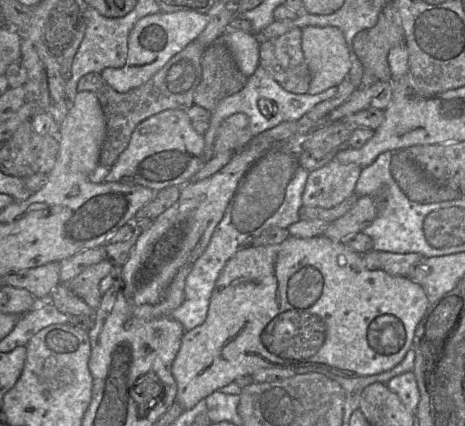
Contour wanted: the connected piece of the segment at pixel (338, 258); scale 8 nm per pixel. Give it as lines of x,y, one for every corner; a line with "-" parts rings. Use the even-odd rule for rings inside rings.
324,235
311,238
289,236
276,245
250,245
238,251
225,264
213,289
205,321
194,329
186,331
182,337
180,349
172,364
172,374
177,383
176,402
184,410
191,409
200,400
237,378
252,375
257,370
265,368
298,368
315,362
324,364
314,365
317,368
346,377
373,375
390,370
402,361
412,347
416,326
429,302
430,299
423,287
408,276
391,275
381,268
369,270
361,254
351,250
343,242
334,241

